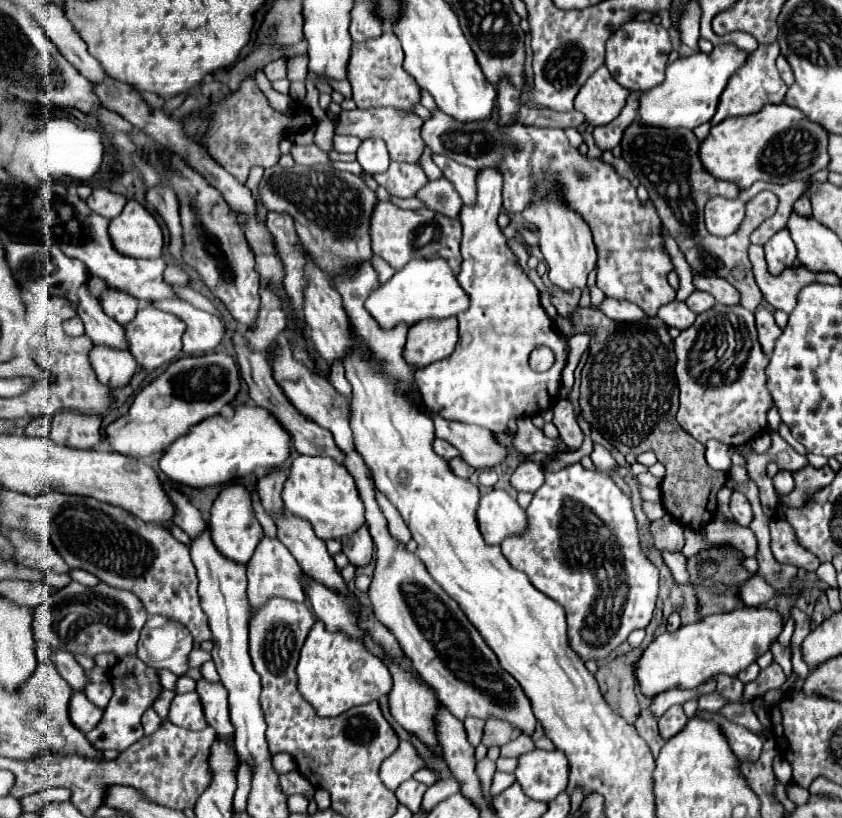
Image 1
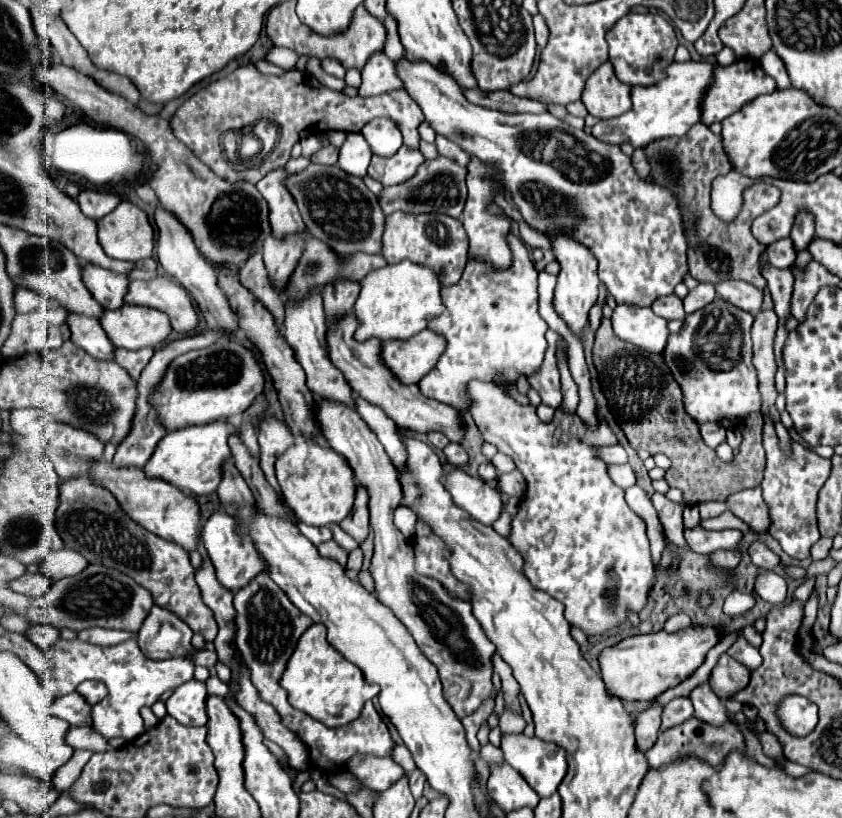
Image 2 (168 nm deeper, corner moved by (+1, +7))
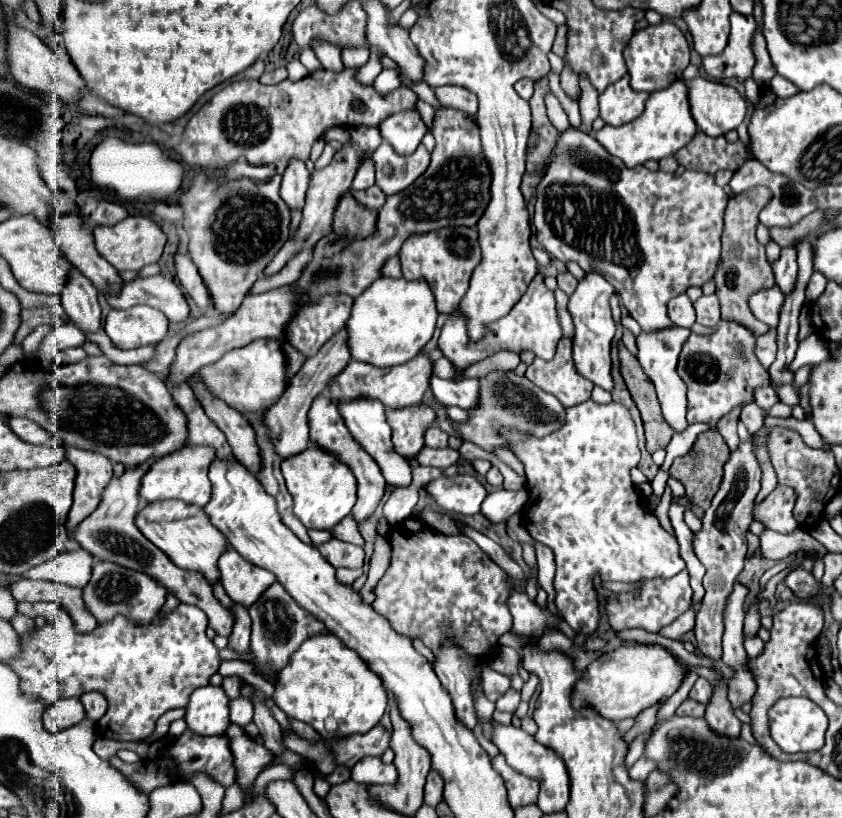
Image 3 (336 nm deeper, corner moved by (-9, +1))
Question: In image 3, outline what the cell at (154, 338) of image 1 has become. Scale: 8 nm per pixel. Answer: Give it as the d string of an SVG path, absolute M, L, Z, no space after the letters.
M134 306L130 310L110 310L104 322L108 338L120 350L134 350L158 344L166 338L170 322L150 306Z

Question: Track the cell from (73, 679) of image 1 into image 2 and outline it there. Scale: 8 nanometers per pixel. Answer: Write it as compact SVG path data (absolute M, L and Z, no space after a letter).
M30 624L26 630L26 638L36 646L40 646L42 650L48 650L58 640L58 636L60 632L48 624Z

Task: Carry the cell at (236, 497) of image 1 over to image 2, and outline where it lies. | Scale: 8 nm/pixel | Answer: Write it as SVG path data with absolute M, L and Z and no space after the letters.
M222 512L214 514L202 528L202 542L208 550L212 566L216 570L216 578L224 588L228 588L232 592L244 588L254 576L258 576L266 568L264 562L260 560L258 552L254 550L252 542L248 540L248 536L238 536L234 530L236 530L234 520L228 514L222 514Z

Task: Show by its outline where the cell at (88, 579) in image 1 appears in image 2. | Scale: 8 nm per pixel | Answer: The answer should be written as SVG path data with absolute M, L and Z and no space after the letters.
M68 548L52 550L52 554L48 554L40 564L42 572L54 582L66 576L76 576L86 566L88 566L88 560L82 554L76 554L76 550L68 550Z

